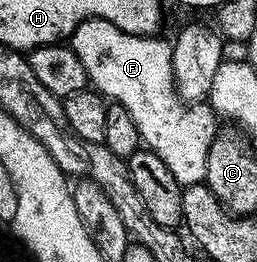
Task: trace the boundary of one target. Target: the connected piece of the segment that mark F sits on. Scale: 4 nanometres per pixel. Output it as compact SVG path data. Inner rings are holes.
M93 18L85 19L75 28L69 39L69 47L75 50L87 69L92 87L101 95L124 106L134 119L142 143L150 151L159 154L176 181L186 188L205 181L207 154L219 131L219 120L208 103L195 102L188 107L186 101L182 100L174 82L173 45L168 39L165 41L161 38L127 34L106 19Z

